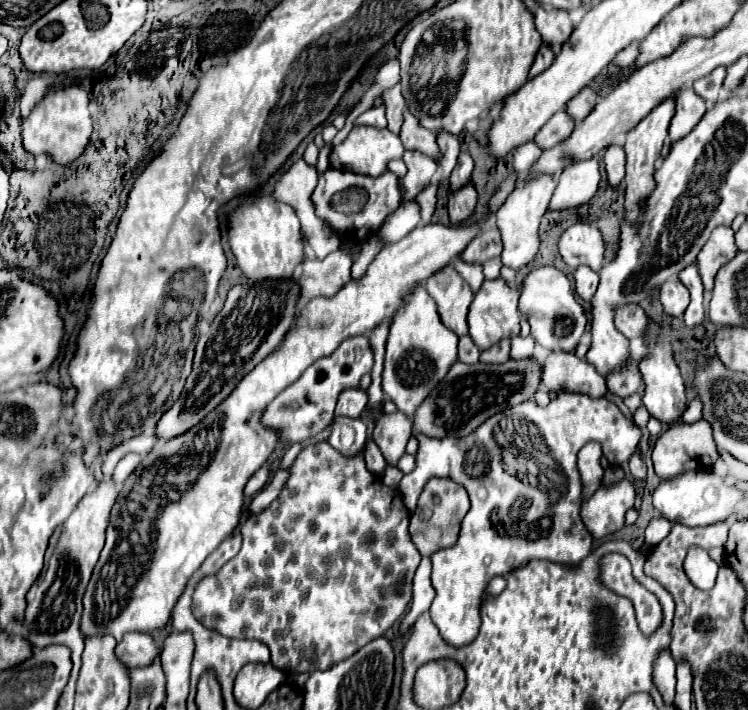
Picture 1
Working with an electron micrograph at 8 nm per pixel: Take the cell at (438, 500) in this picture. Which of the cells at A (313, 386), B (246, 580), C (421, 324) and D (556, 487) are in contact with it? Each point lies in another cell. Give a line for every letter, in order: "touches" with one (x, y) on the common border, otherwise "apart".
A: apart
B: touches (411, 537)
C: apart
D: touches (463, 517)

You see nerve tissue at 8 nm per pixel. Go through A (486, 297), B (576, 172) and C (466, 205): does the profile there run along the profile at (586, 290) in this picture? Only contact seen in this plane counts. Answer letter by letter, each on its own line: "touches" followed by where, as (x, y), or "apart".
A: apart
B: apart
C: apart

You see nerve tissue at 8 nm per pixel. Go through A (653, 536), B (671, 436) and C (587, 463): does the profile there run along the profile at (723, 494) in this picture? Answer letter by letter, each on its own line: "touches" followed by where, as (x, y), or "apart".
A: touches (665, 518)
B: touches (684, 472)
C: apart

